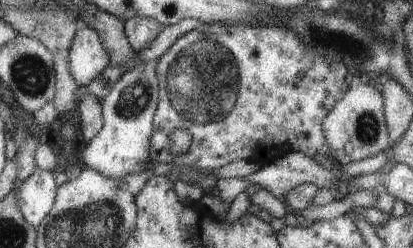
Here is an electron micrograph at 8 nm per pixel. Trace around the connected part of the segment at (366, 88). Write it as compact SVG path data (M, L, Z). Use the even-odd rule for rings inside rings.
M360 81L348 89L339 103L328 113L323 126L328 140L329 155L338 162L338 165L376 156L391 147L387 115L384 113L384 96L380 87L371 81Z

